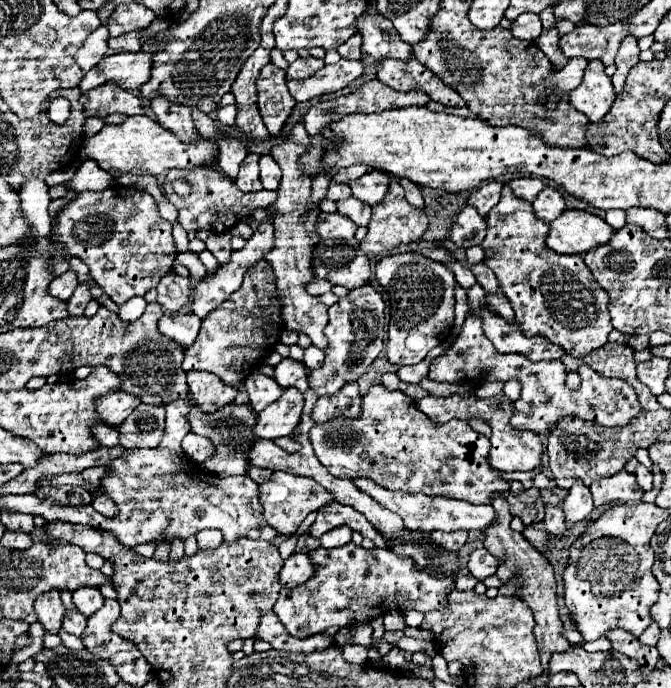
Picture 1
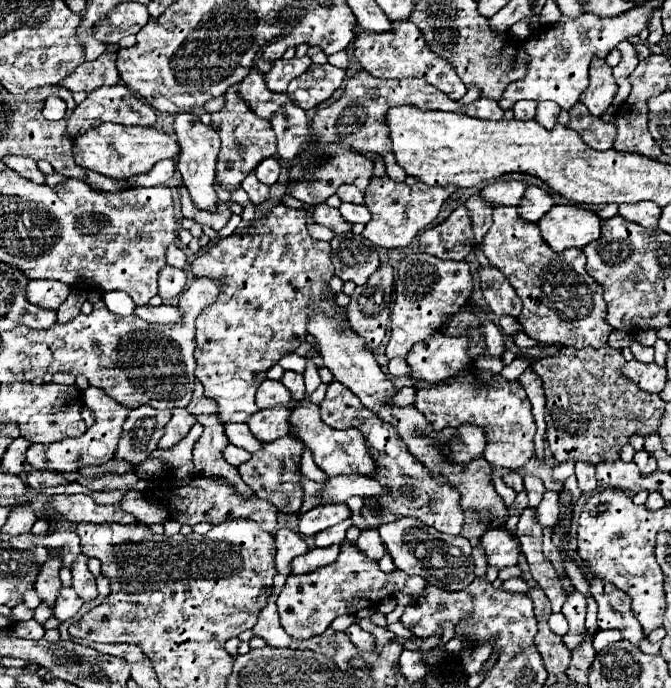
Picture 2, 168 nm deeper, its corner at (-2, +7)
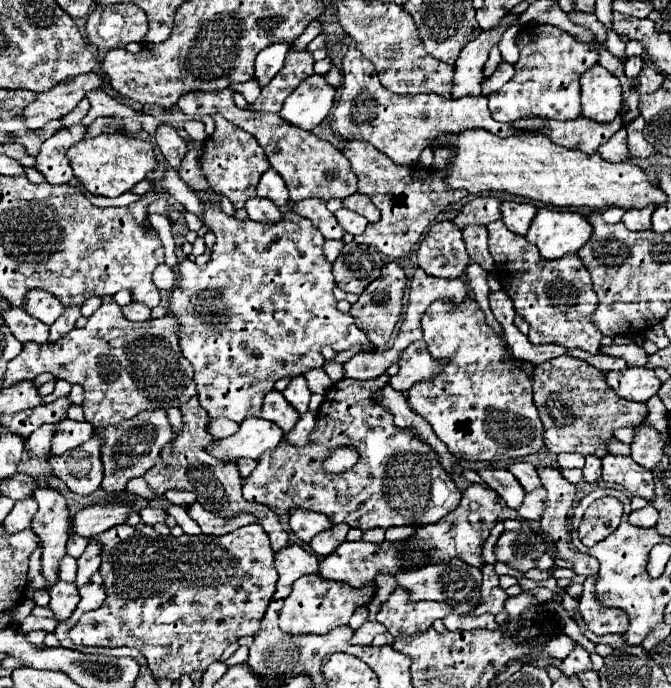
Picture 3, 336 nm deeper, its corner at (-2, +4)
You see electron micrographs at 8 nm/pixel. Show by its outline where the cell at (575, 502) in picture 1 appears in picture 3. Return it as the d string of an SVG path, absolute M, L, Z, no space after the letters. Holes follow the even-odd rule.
M588 455L582 473L584 473L584 481L586 481L586 483L596 483L596 481L600 481L600 459L594 457L594 455Z

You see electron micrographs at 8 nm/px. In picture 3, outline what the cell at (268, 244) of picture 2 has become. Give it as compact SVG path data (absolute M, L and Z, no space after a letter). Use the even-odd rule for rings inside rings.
M188 139L188 153L186 157L182 159L180 163L180 169L178 169L178 175L180 179L192 189L196 191L198 195L206 195L208 201L202 201L204 205L204 213L198 215L198 219L202 219L204 225L210 225L210 229L214 231L216 235L216 243L212 247L212 255L210 255L210 261L202 267L194 265L192 263L192 271L186 271L180 275L180 281L178 281L178 287L172 291L170 295L170 313L178 313L180 319L182 319L182 327L180 327L180 347L182 347L182 355L192 363L194 367L194 381L196 381L196 389L198 389L198 399L200 399L200 405L208 411L210 417L226 417L226 419L232 419L236 423L242 423L242 419L254 415L258 417L260 415L260 407L262 407L262 395L266 395L266 391L272 391L274 389L274 383L280 379L280 377L296 377L296 375L302 375L304 371L308 369L314 369L314 367L322 367L324 365L324 357L320 355L320 347L324 345L330 345L332 349L350 349L352 345L360 345L364 351L372 351L372 343L368 341L368 337L356 327L354 319L350 313L342 313L336 309L336 297L332 293L336 281L334 281L334 275L332 275L332 265L330 261L326 259L326 255L322 253L322 243L324 243L324 237L322 233L312 225L310 219L304 219L300 217L298 213L284 213L282 219L278 223L256 223L252 219L236 219L236 217L228 217L220 205L218 205L218 193L212 189L210 181L206 179L204 171L202 171L202 155L204 155L204 141L196 141L196 139Z

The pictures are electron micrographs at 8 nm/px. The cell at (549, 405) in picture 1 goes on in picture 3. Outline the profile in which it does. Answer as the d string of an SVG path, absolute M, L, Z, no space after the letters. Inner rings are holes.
M420 339L420 341L410 343L410 347L406 347L398 365L400 365L400 371L396 377L390 377L390 385L398 391L408 391L414 383L428 381L436 377L440 371L444 371L446 361L434 359L428 353L426 343Z

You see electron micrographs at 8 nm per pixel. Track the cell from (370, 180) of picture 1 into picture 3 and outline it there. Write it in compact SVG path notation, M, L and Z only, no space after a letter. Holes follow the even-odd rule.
M222 89L222 91L212 91L212 93L192 91L190 95L182 95L182 99L178 101L178 107L186 115L222 113L228 121L252 133L258 139L258 143L262 143L272 169L278 171L282 179L286 181L286 187L290 191L290 201L304 201L312 197L322 199L322 201L328 201L332 197L344 199L358 191L358 177L352 171L348 157L342 151L338 151L338 147L334 147L326 139L316 137L312 131L304 131L284 121L278 113L264 113L264 111L250 111L250 109L236 107L234 93L236 91L232 89ZM330 173L336 173L336 177L330 177Z

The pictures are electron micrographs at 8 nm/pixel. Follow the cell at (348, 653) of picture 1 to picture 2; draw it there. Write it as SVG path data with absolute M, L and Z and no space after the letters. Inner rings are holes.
M352 624L348 630L346 630L348 638L352 640L352 644L360 650L360 652L372 652L374 650L374 636L364 632L358 624Z

